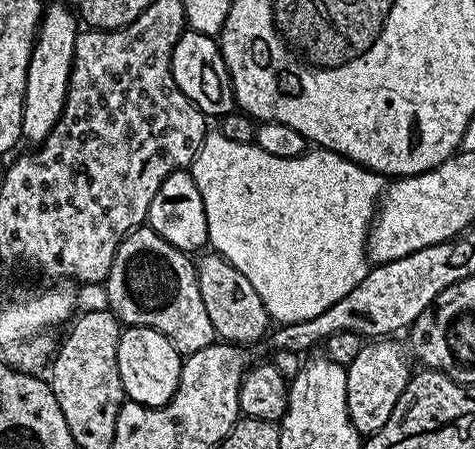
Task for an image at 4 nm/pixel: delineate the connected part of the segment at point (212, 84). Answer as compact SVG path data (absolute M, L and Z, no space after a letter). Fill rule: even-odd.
M193 29L184 30L171 53L171 71L177 88L204 116L218 120L225 114L236 113L235 93L231 87L231 77L218 41L212 35L202 34Z

